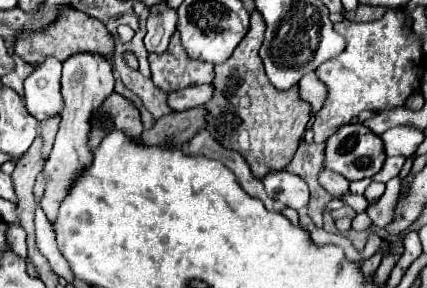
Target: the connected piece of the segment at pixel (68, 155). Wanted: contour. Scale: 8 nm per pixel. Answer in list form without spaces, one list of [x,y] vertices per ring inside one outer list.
[[[75,53],[75,57],[69,57],[67,61],[63,61],[61,95],[63,95],[65,105],[63,105],[61,123],[59,123],[53,151],[45,163],[45,173],[49,175],[49,183],[41,199],[41,207],[47,213],[49,221],[55,219],[59,201],[65,197],[69,185],[73,183],[75,173],[91,163],[91,149],[87,147],[89,117],[93,109],[97,109],[103,103],[103,99],[111,95],[113,85],[115,85],[113,65],[111,61],[107,61],[107,57],[95,57],[95,53]]]

